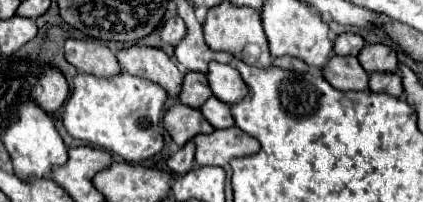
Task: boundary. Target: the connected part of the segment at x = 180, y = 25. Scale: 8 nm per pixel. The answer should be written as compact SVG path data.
M169 18L167 22L165 22L165 26L161 28L161 38L163 38L163 42L167 42L167 44L177 44L177 42L181 42L183 38L185 38L185 34L187 34L187 26L185 26L185 22L181 20L181 18Z

